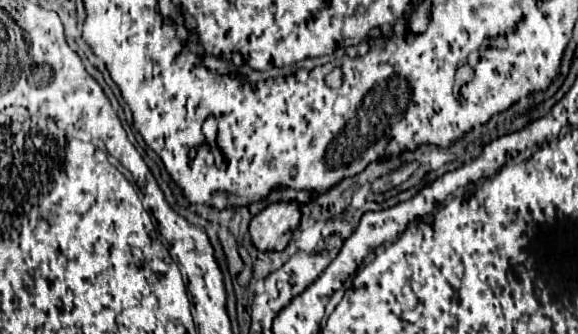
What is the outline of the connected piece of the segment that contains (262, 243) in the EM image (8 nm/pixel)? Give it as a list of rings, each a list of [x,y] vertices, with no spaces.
[[[279,201],[257,213],[249,225],[249,235],[257,249],[285,249],[293,229],[299,225],[301,209],[297,201]]]

